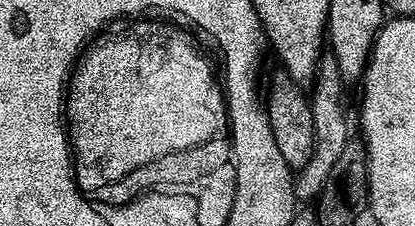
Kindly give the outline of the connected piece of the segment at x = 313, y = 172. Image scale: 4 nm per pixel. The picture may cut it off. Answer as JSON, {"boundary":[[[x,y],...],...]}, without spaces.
{"boundary":[[[331,53],[321,54],[320,63],[316,66],[316,77],[310,84],[310,102],[314,117],[314,153],[312,159],[306,161],[306,165],[295,172],[294,186],[297,200],[312,201],[319,196],[326,185],[327,177],[330,176],[330,169],[349,141],[348,119],[344,116],[344,87],[346,80],[340,76],[336,58]]]}

